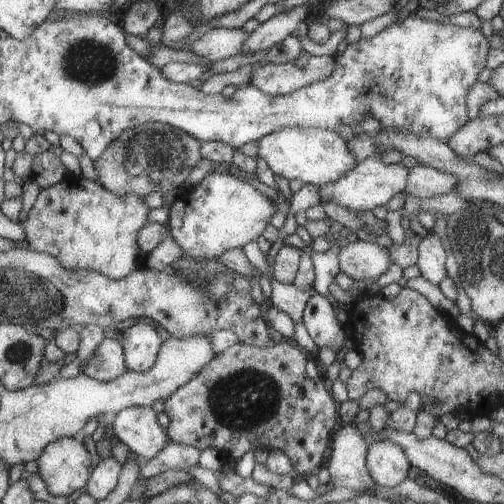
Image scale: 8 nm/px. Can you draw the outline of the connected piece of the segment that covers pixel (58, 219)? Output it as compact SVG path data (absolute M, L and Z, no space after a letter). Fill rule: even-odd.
M68 174L52 188L42 189L35 201L28 218L20 221L20 226L26 232L26 242L30 250L48 253L56 256L60 264L68 270L94 270L111 279L120 280L140 268L144 268L147 255L140 250L139 232L146 224L146 214L150 208L142 204L138 194L116 196L110 190L100 186L98 182L84 176L77 177Z

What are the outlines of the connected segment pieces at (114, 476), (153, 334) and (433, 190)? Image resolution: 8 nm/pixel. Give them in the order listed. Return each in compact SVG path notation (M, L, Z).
M114 456L102 459L92 472L92 478L87 484L86 492L96 501L104 500L119 483L123 467Z
M140 322L124 332L122 344L127 370L142 373L155 366L162 338L150 324Z
M426 165L410 168L407 178L407 186L404 192L407 195L431 198L440 194L454 192L458 180L450 172L442 172Z

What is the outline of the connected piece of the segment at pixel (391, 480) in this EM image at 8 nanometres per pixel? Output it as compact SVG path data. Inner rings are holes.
M376 440L368 445L367 465L374 484L394 488L410 471L409 458L403 448L392 440Z

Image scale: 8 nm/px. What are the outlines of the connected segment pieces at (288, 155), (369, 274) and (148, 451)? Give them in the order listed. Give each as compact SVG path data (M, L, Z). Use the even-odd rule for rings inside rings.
M314 127L281 128L258 141L258 156L269 164L273 174L287 179L300 179L303 183L320 188L328 182L336 182L358 164L348 152L348 146L336 131Z
M364 236L356 242L347 242L346 246L341 246L338 258L341 272L356 281L363 278L381 281L386 270L394 264L386 247L373 243Z
M151 406L120 410L112 426L114 434L143 462L154 458L172 441L158 423L158 413Z

